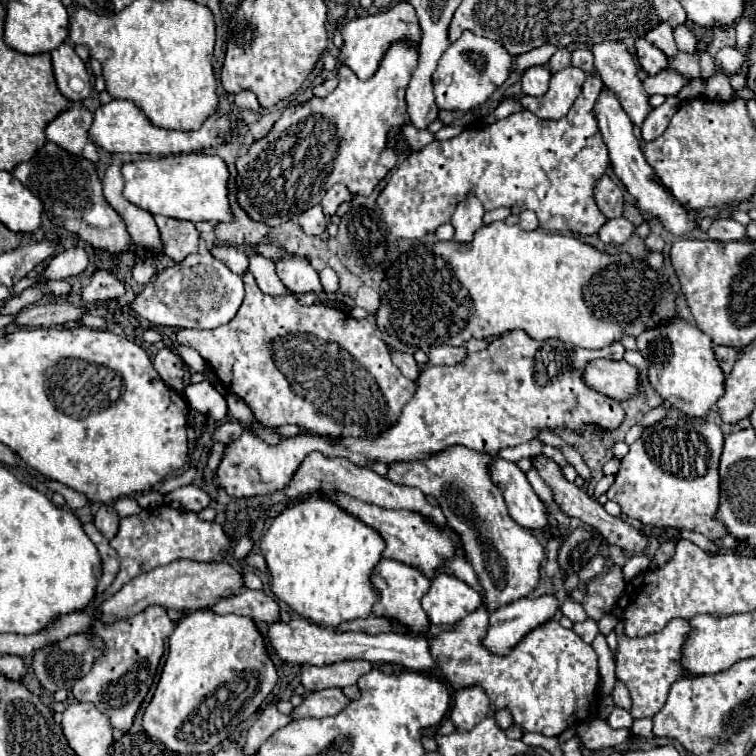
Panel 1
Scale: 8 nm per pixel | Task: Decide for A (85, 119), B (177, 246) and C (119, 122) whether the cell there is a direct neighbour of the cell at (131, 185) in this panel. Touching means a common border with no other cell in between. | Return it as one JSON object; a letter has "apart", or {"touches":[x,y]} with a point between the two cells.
{"A":"apart","B":{"touches":[175,218]},"C":{"touches":[169,154]}}

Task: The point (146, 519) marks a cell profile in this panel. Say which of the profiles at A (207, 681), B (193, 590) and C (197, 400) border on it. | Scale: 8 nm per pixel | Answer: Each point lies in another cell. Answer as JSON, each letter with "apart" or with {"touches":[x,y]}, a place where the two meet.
{"A":"apart","B":{"touches":[159,566]},"C":"apart"}

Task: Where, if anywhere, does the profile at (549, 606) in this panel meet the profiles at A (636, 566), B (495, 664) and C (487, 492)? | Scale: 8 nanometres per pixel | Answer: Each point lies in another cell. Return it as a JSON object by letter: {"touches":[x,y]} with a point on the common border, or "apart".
{"A":"apart","B":{"touches":[514,645]},"C":{"touches":[509,604]}}

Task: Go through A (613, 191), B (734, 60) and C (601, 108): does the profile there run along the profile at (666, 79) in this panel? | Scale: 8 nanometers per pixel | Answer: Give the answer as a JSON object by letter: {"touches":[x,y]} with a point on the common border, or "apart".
{"A":"apart","B":"apart","C":"apart"}

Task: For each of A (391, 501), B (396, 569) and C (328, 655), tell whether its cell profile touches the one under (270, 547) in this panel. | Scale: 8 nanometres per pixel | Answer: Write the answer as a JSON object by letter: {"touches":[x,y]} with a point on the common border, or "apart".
{"A":{"touches":[316,489]},"B":{"touches":[375,586]},"C":{"touches":[312,620]}}

